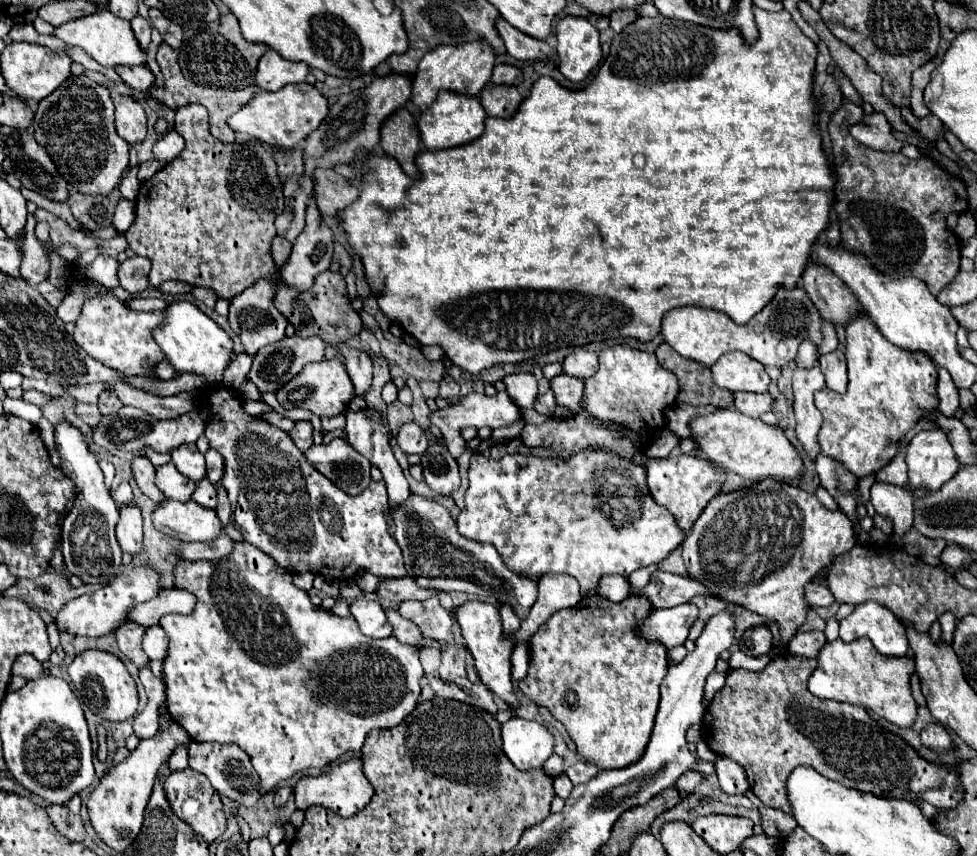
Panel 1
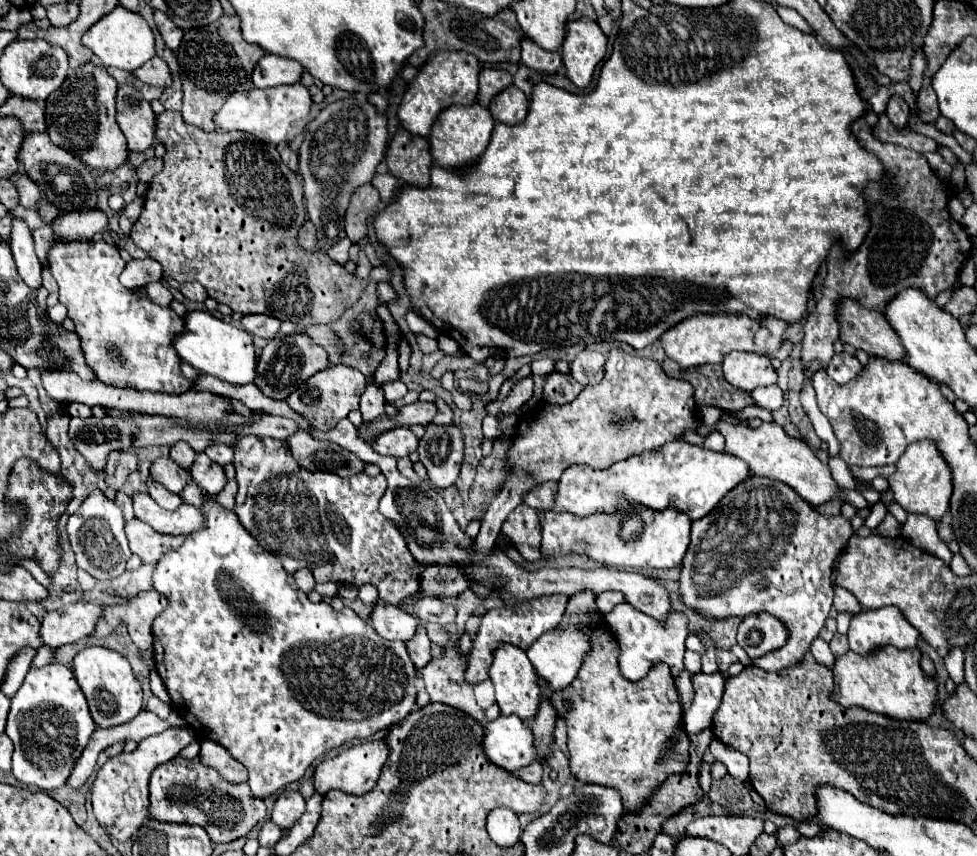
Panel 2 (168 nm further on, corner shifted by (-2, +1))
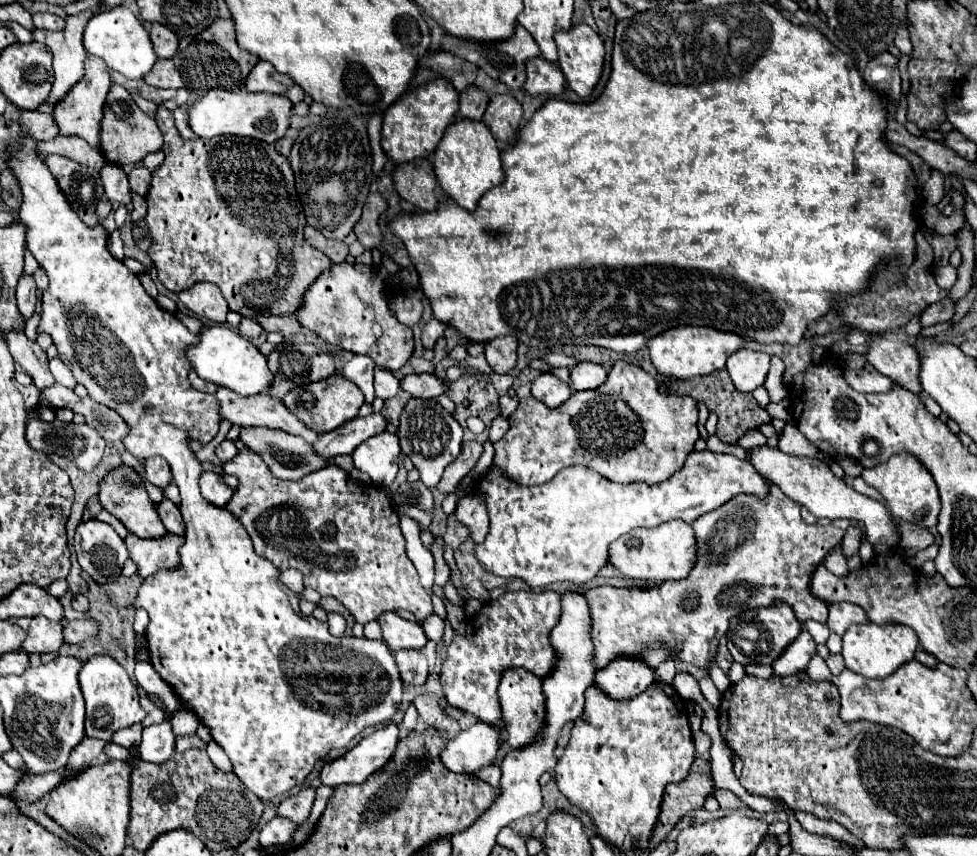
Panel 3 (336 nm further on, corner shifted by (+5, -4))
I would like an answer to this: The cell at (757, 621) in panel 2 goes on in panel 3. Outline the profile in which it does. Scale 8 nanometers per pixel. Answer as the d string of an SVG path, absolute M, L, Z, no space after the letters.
M775 603L775 607L757 609L755 621L771 635L771 649L769 649L769 653L745 657L735 645L729 645L731 655L739 663L767 663L767 665L771 665L801 631L799 621L795 619L795 613L791 611L791 607L787 607L787 603Z

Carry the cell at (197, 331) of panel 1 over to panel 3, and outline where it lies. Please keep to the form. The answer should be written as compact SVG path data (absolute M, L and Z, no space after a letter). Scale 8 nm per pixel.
M223 325L205 327L199 335L199 343L187 349L187 359L201 379L211 381L219 387L227 387L243 397L257 395L265 391L271 383L271 371L267 367L267 357L261 355L259 349L251 345L245 337L241 337L237 331L227 329Z

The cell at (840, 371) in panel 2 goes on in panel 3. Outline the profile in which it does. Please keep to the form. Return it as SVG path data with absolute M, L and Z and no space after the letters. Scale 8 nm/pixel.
M843 369L843 379L847 381L847 385L859 393L885 393L891 389L893 381L885 375L881 375L879 371L851 371L851 369Z

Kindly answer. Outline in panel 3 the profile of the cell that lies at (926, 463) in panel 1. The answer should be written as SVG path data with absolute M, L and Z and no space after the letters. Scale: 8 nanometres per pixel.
M907 451L897 453L889 457L885 463L879 463L871 469L863 469L861 477L865 479L865 483L875 487L885 497L891 509L891 515L895 519L905 519L923 529L933 529L937 525L937 515L941 511L937 483L933 481L933 475L923 467L923 463L915 455Z

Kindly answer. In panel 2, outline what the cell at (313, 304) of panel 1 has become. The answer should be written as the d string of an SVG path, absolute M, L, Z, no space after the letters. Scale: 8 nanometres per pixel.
M172 110L162 112L156 120L158 120L156 138L160 140L160 144L166 146L166 154L162 158L164 168L148 186L148 192L146 192L146 198L144 198L144 210L142 210L138 222L132 226L130 238L134 240L134 244L138 248L148 252L150 258L154 258L158 264L162 264L162 272L164 272L166 280L176 280L176 282L196 280L206 288L210 298L214 298L216 302L228 304L234 312L240 312L240 314L270 314L270 316L278 318L280 322L290 320L290 322L298 324L300 328L306 328L306 326L312 326L312 324L330 324L332 320L340 318L342 312L360 298L362 290L366 288L364 280L360 280L358 276L346 272L344 266L334 262L328 254L308 252L308 250L302 250L298 246L298 232L300 232L302 224L308 220L306 206L304 206L304 196L302 196L302 178L300 178L300 174L292 172L280 160L280 154L278 154L274 144L266 144L266 142L262 142L262 140L258 140L258 138L254 138L246 132L204 132L200 128L194 128L194 126L182 122L182 114L172 112Z

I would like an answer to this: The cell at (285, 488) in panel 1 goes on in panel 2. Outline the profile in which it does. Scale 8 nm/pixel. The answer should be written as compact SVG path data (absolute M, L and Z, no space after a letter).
M258 436L238 438L234 444L234 468L238 480L234 512L260 546L286 560L282 564L290 574L300 568L310 568L316 582L354 584L358 588L372 584L376 586L380 600L392 606L402 606L408 598L420 594L420 564L410 554L398 526L394 526L390 518L386 520L378 510L378 502L386 492L384 474L368 476L362 472L354 478L338 478L330 472L306 472L294 462L282 440Z

